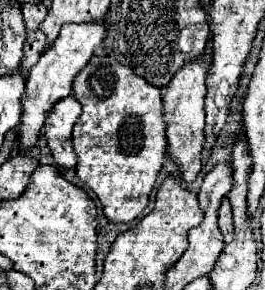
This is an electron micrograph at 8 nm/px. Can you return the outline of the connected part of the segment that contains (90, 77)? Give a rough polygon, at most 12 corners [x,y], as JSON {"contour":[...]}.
{"contour":[[109,56],[73,82],[77,178],[111,222],[167,150],[155,86]]}

